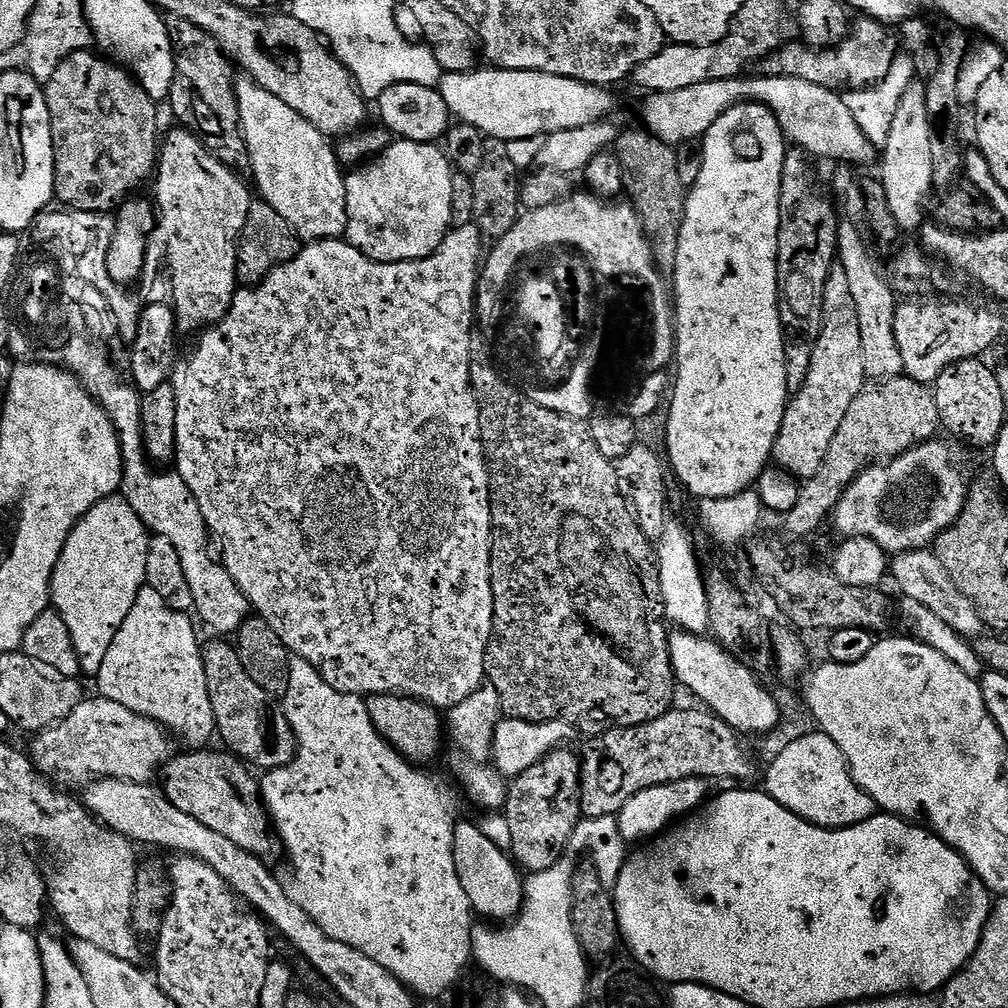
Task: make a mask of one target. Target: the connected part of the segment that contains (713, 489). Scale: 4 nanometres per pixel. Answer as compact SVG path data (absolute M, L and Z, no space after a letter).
M747 103L734 106L730 110L726 110L726 114L722 114L722 118L718 118L718 122L714 122L714 126L710 126L710 130L702 138L702 147L704 149L704 157L702 158L702 174L698 174L698 182L694 182L694 186L687 189L686 195L686 210L684 211L684 221L682 222L682 230L678 238L678 258L676 259L676 270L674 279L676 279L676 290L674 286L674 323L676 326L676 350L674 353L674 369L676 368L676 376L674 372L674 387L670 392L670 403L668 408L668 456L666 452L666 460L676 471L676 476L696 495L700 500L717 500L726 496L736 496L739 492L747 492L760 479L760 475L764 473L765 468L769 467L772 460L772 451L774 450L774 442L778 438L778 430L782 430L782 418L788 409L788 401L790 393L788 390L788 379L786 378L786 350L784 349L784 324L780 320L780 283L778 282L778 230L780 229L780 187L782 186L782 170L784 169L784 158L786 155L786 137L784 131L780 128L780 123L774 118L774 114L766 106L761 104Z

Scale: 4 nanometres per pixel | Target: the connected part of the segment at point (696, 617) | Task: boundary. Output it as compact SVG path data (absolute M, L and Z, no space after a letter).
M670 522L658 541L658 563L660 565L660 585L667 619L677 629L685 632L704 634L708 626L708 598L704 585L704 572L696 561L696 548L682 525Z

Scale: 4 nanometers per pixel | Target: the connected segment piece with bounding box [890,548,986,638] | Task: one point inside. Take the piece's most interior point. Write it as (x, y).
(919, 573)

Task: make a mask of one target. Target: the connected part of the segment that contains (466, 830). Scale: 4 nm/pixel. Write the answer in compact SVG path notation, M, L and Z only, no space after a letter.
M461 819L454 830L452 849L454 870L458 870L458 882L462 882L462 890L466 890L466 898L470 898L470 906L477 917L488 922L511 921L524 904L521 869L501 845L490 842L487 831L479 823L476 824Z

